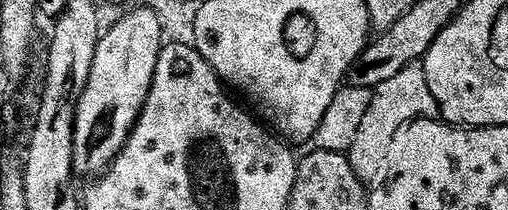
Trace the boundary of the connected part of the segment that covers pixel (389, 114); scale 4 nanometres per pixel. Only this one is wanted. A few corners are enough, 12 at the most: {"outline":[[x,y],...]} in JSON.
{"outline":[[420,63],[374,91],[347,154],[372,182],[399,129],[438,119]]}

